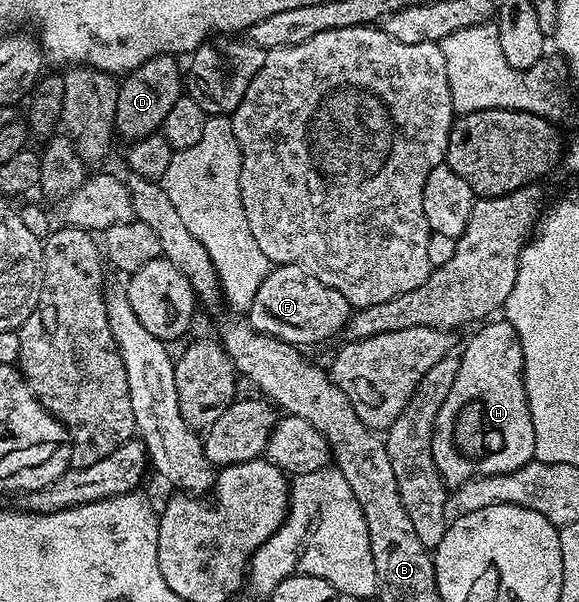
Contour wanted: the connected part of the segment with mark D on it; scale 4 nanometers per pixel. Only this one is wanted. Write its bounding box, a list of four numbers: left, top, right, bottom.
[114,55,184,142]

